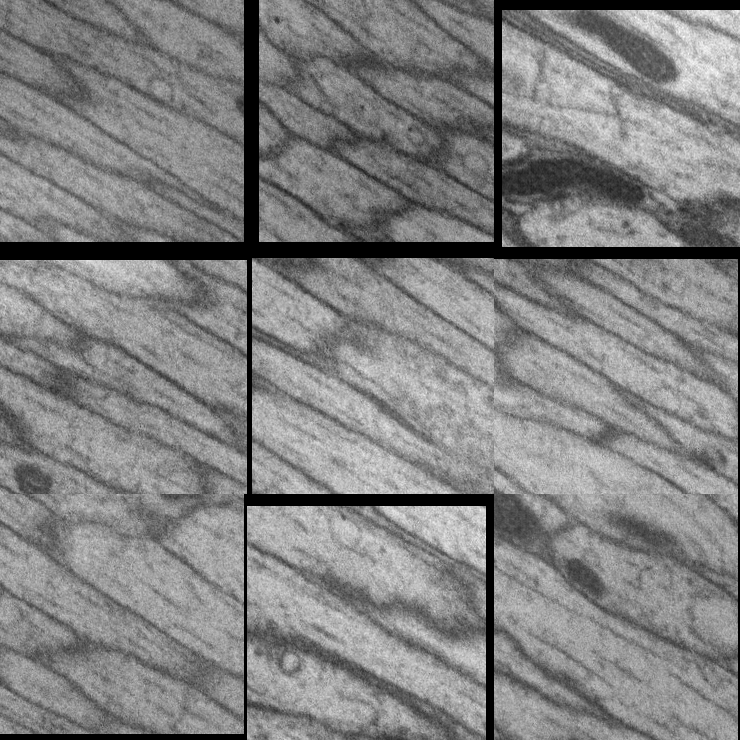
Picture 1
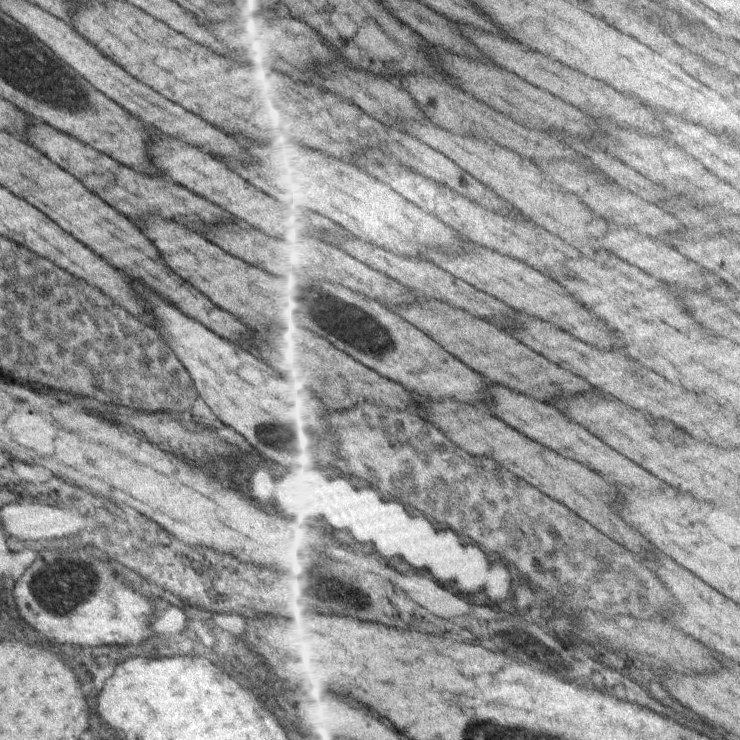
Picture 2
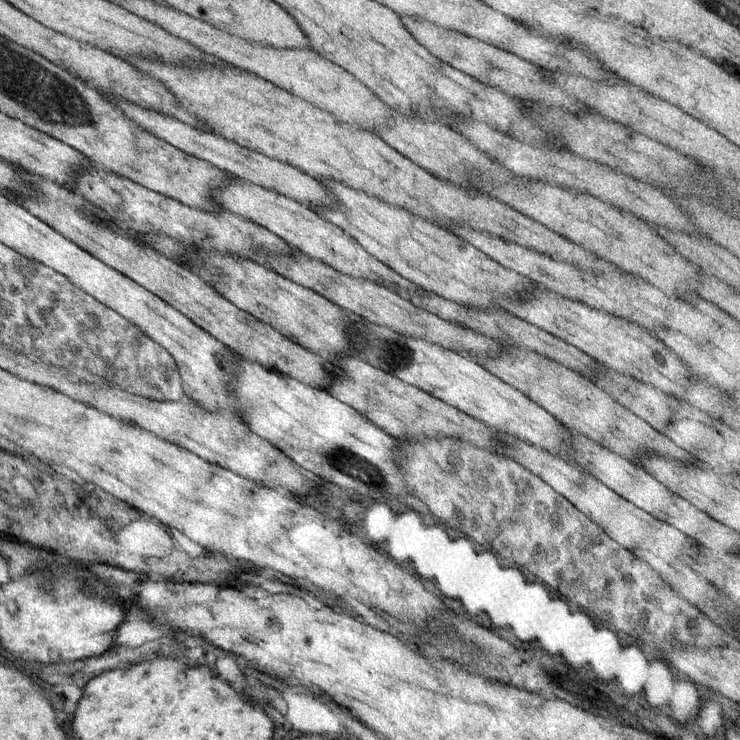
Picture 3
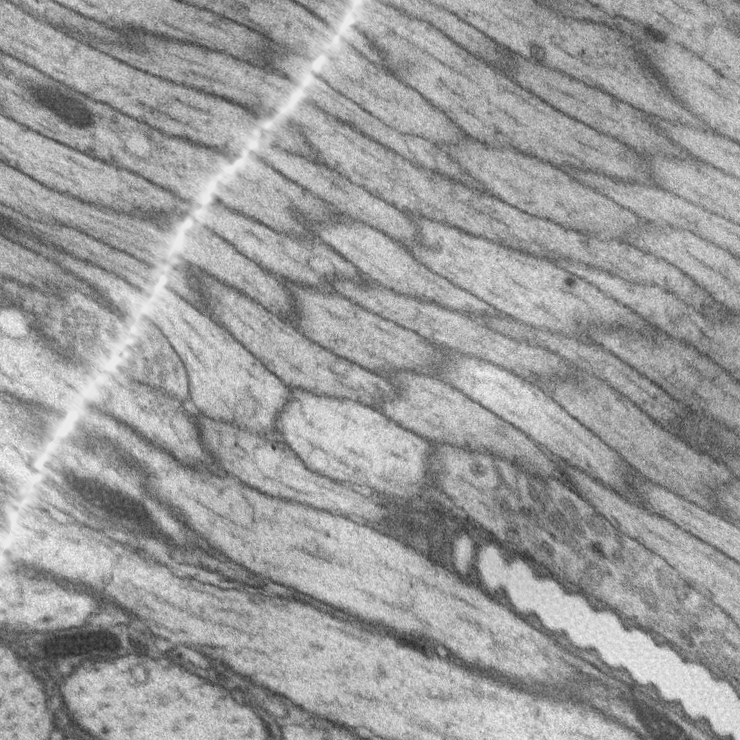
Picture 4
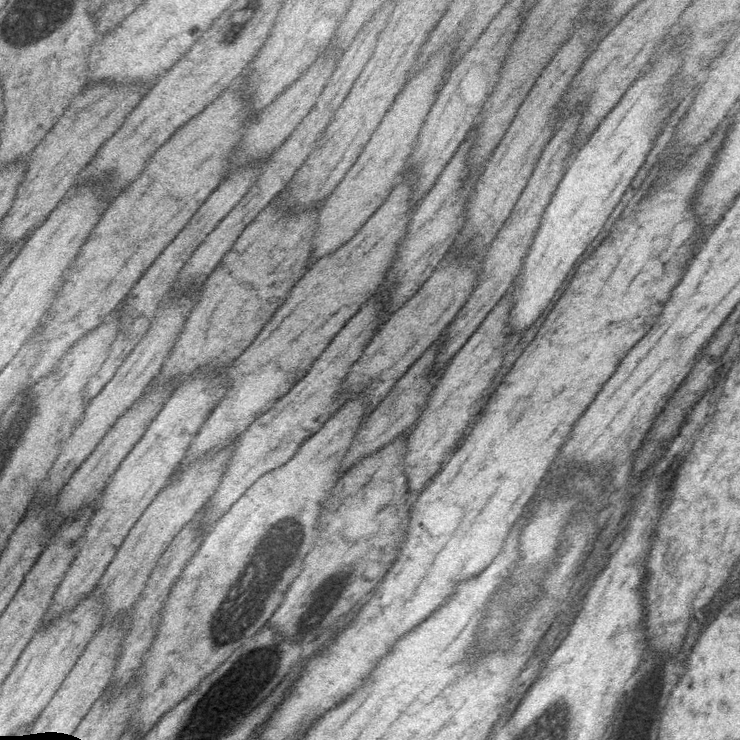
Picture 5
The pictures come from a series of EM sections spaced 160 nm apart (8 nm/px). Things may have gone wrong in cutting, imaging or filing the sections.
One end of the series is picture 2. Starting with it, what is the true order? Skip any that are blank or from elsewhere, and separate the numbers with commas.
2, 3, 4, 1, 5

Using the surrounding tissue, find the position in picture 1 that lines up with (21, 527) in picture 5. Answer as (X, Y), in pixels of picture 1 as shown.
(661, 307)

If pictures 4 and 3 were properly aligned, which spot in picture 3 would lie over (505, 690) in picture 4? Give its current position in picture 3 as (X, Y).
(501, 714)

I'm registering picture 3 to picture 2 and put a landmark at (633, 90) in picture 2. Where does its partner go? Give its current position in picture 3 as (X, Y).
(646, 82)

